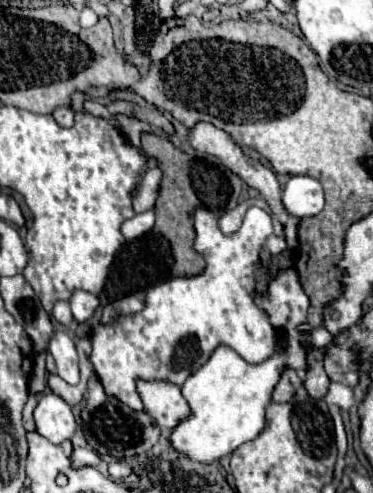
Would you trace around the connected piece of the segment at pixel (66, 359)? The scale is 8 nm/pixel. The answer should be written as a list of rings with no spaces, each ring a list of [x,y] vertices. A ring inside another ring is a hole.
[[[56,331],[50,339],[50,347],[48,351],[52,353],[56,367],[58,367],[58,375],[70,383],[70,385],[78,385],[80,381],[80,373],[78,373],[78,355],[76,355],[76,347],[72,337],[66,331]]]

